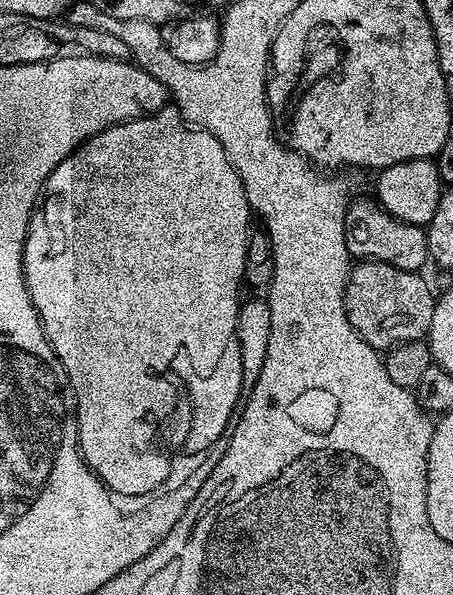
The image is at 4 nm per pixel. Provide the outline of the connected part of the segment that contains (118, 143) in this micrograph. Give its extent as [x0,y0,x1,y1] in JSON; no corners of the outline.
[24,106,250,492]

